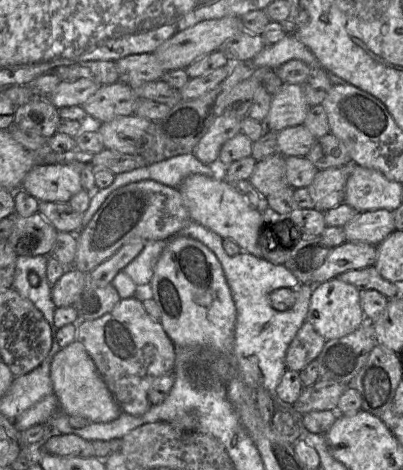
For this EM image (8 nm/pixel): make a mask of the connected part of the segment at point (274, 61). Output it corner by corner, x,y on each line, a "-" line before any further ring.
296,33
287,34
279,42
265,46
253,59
255,68
278,69
290,60
300,60
310,68
323,68
316,56
302,43

